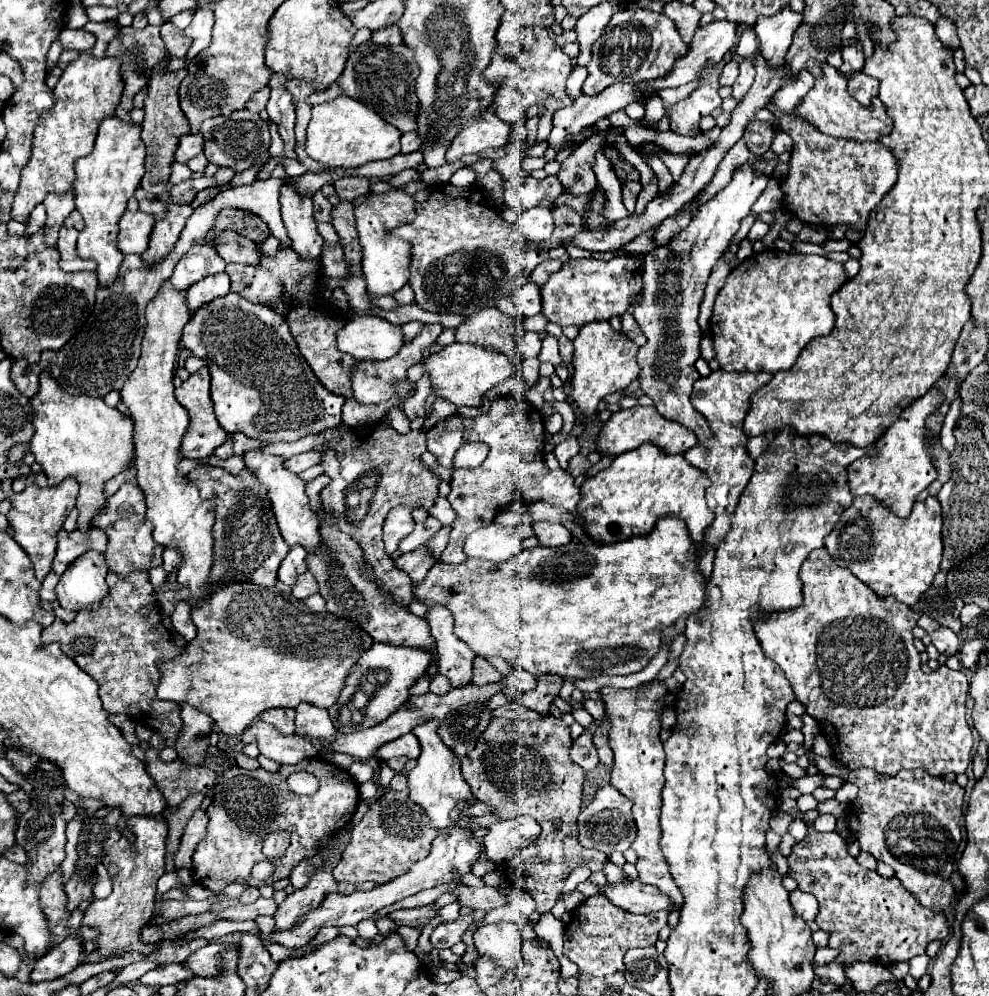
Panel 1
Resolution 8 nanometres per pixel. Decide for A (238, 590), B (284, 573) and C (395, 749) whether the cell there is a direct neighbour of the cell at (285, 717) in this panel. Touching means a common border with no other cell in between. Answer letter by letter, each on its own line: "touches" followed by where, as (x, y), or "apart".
A: touches (276, 707)
B: apart
C: apart

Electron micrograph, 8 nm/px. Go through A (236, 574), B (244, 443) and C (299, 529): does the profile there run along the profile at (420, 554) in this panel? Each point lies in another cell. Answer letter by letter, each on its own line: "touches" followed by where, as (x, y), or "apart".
A: apart
B: apart
C: apart

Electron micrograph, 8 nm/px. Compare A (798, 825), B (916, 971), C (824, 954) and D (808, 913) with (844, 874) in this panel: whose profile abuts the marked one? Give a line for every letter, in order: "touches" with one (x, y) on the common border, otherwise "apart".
A: touches (808, 830)
B: touches (916, 956)
C: touches (836, 949)
D: touches (813, 896)

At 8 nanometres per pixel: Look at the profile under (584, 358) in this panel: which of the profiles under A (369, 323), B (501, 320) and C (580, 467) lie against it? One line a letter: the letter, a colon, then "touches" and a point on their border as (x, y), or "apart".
A: apart
B: apart
C: apart

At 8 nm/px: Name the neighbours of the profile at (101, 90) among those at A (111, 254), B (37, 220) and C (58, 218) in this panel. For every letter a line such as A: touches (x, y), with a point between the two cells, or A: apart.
A: touches (90, 152)
B: touches (33, 209)
C: touches (57, 193)

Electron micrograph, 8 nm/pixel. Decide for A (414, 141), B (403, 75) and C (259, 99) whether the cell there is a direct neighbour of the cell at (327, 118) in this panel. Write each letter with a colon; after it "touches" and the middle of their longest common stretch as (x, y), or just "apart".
A: touches (400, 142)
B: touches (374, 111)
C: apart

